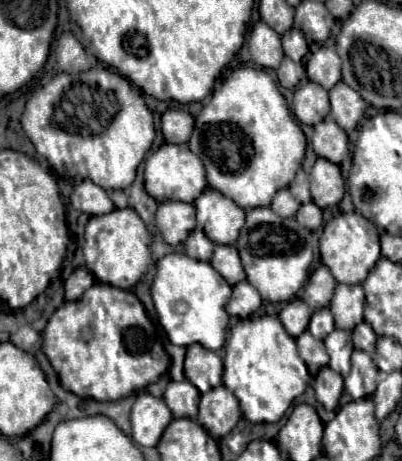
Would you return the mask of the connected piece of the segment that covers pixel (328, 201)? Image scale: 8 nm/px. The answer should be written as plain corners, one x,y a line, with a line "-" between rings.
319,157
311,169
311,197
313,197
313,201
321,209
333,207
343,199
343,193
345,193
345,185
343,185
339,165

